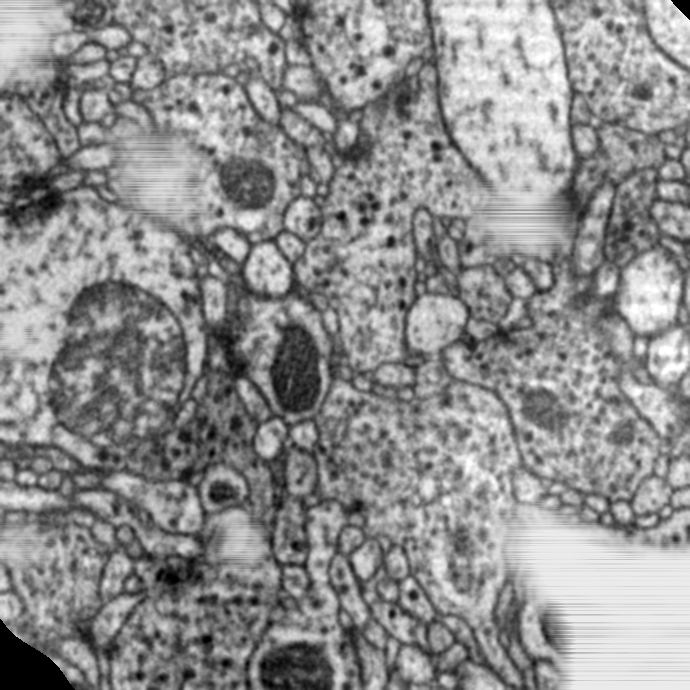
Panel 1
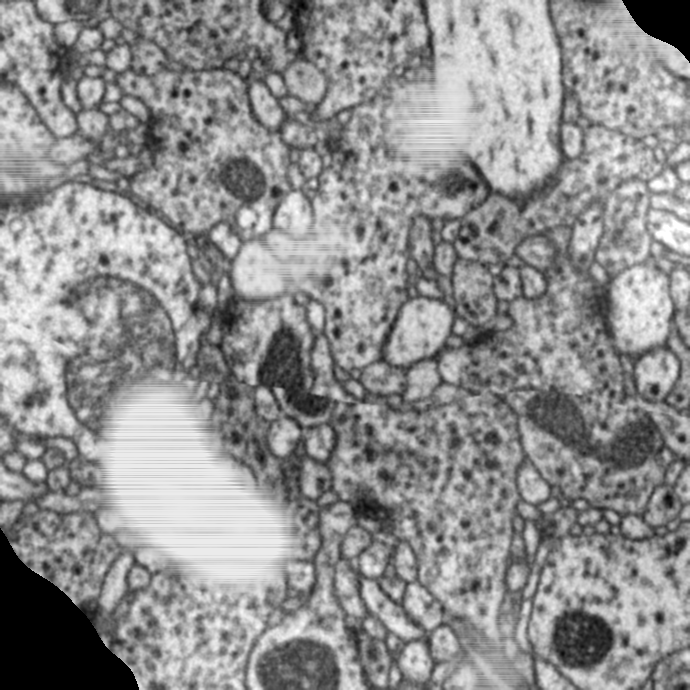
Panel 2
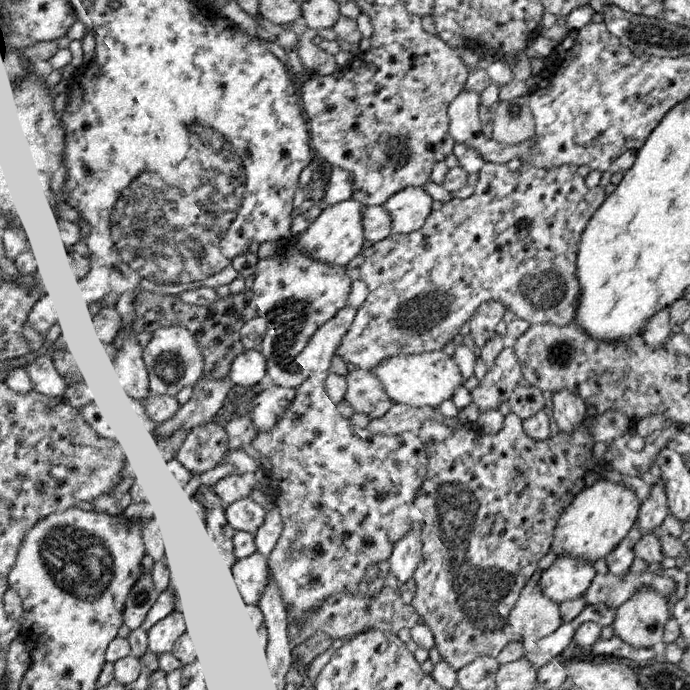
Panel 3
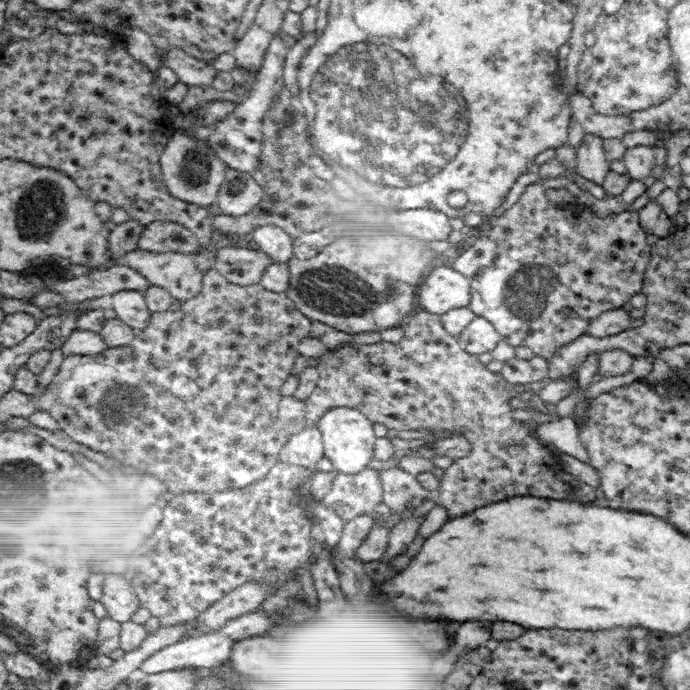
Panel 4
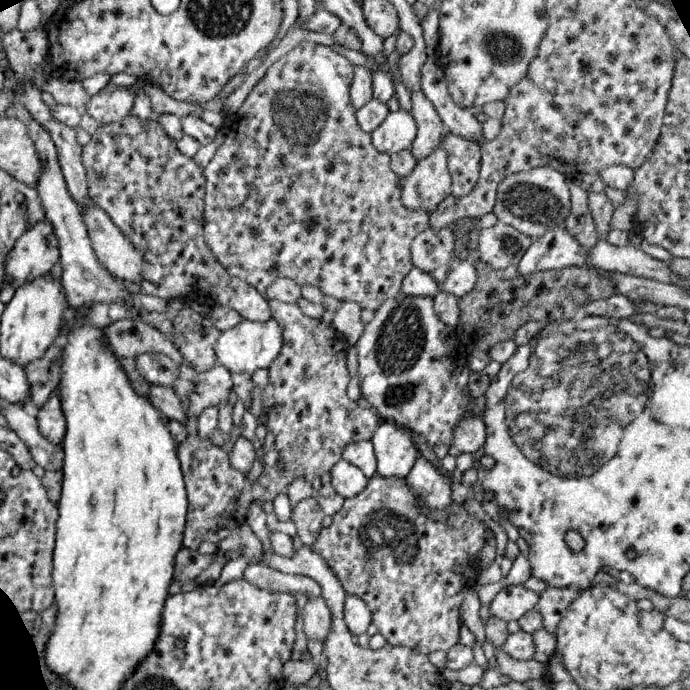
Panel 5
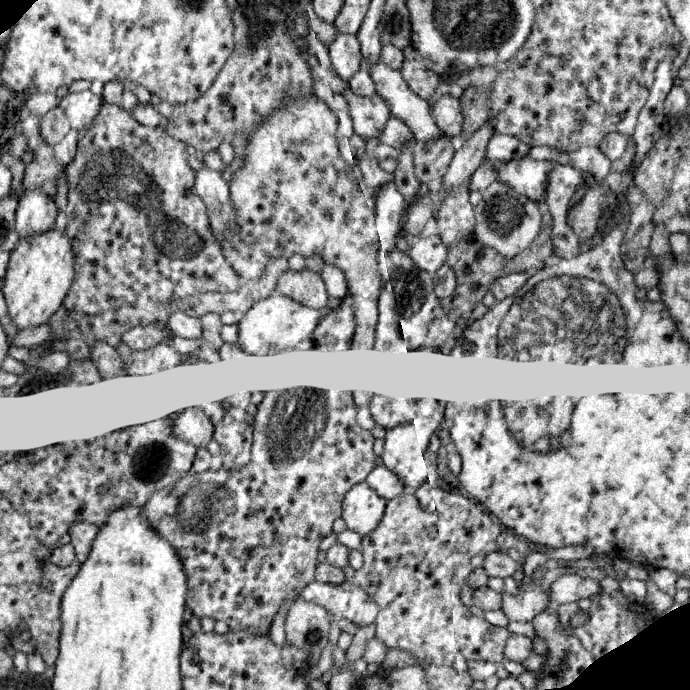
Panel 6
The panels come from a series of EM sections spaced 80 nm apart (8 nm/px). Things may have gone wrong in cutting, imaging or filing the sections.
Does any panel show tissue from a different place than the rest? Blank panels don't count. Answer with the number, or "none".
none

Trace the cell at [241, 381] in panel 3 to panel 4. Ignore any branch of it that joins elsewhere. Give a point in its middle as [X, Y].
[276, 246]

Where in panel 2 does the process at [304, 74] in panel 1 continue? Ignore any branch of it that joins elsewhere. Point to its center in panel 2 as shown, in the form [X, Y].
[304, 81]

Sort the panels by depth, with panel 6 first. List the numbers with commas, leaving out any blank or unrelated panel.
6, 3, 2, 1, 4, 5

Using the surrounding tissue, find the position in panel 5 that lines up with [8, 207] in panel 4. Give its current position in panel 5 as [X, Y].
[501, 16]

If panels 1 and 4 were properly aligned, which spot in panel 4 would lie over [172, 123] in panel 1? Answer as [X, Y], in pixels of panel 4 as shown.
[604, 236]

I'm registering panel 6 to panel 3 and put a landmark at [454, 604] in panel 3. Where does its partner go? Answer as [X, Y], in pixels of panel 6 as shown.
[141, 162]

